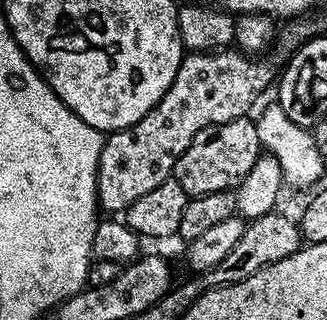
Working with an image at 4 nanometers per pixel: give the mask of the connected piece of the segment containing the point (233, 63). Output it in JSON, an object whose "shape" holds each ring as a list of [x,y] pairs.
{"shape":[[[236,48],[185,53],[170,88],[158,100],[156,107],[146,112],[146,116],[142,116],[138,124],[125,130],[113,130],[105,137],[96,173],[96,197],[99,209],[117,210],[117,212],[127,210],[130,204],[134,204],[134,200],[138,200],[138,196],[154,192],[154,188],[161,186],[167,178],[173,177],[182,152],[190,148],[190,140],[194,140],[194,136],[202,132],[202,128],[210,128],[214,124],[226,124],[236,118],[251,115],[252,105],[259,100],[260,93],[274,82],[271,64],[259,62],[260,60],[259,57],[249,56]]]}

